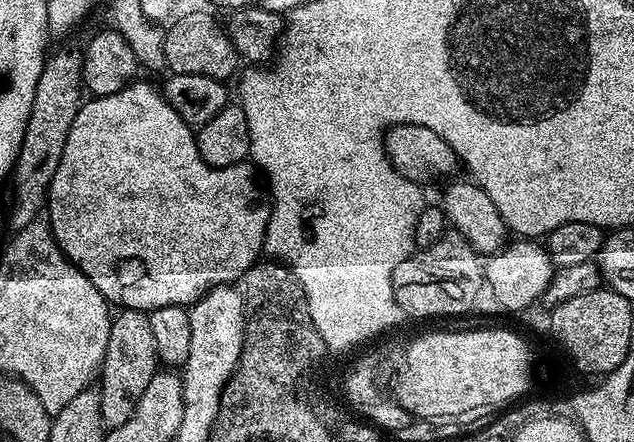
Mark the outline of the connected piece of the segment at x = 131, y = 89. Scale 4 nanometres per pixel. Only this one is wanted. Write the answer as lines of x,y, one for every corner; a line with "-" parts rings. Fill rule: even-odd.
137,79
124,85
118,93
86,100
78,109
71,123
71,131
67,131
63,159
59,159
55,179
51,179
49,184
47,220
53,230
53,238
65,252
66,259
75,267
79,267
79,271
83,271
83,275
87,275
87,279
91,279
95,287
99,287
106,301
122,301
120,304
126,309
152,311
172,305
189,307
217,285
233,285
240,282
255,260
254,254
245,253
245,233
264,235
267,231
270,208
271,197
256,165
242,163
231,167
211,168
199,155
194,130
167,101
162,90
157,85
148,85
147,82

